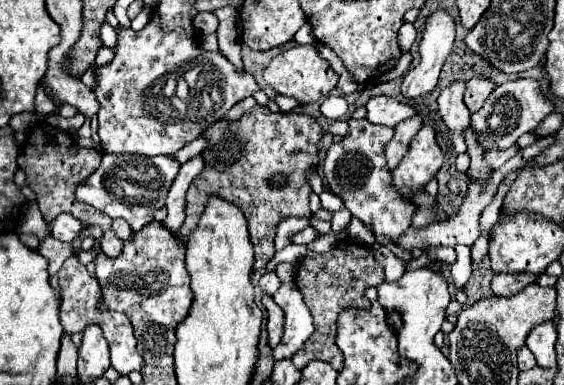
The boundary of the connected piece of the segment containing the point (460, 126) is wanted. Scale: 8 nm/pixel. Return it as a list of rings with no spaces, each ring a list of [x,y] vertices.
[[[462,81],[448,85],[446,89],[442,89],[442,93],[438,97],[438,115],[440,115],[442,123],[448,127],[448,135],[450,135],[450,141],[452,141],[456,153],[466,151],[462,133],[470,127],[470,111],[464,105],[462,97],[464,97]]]

